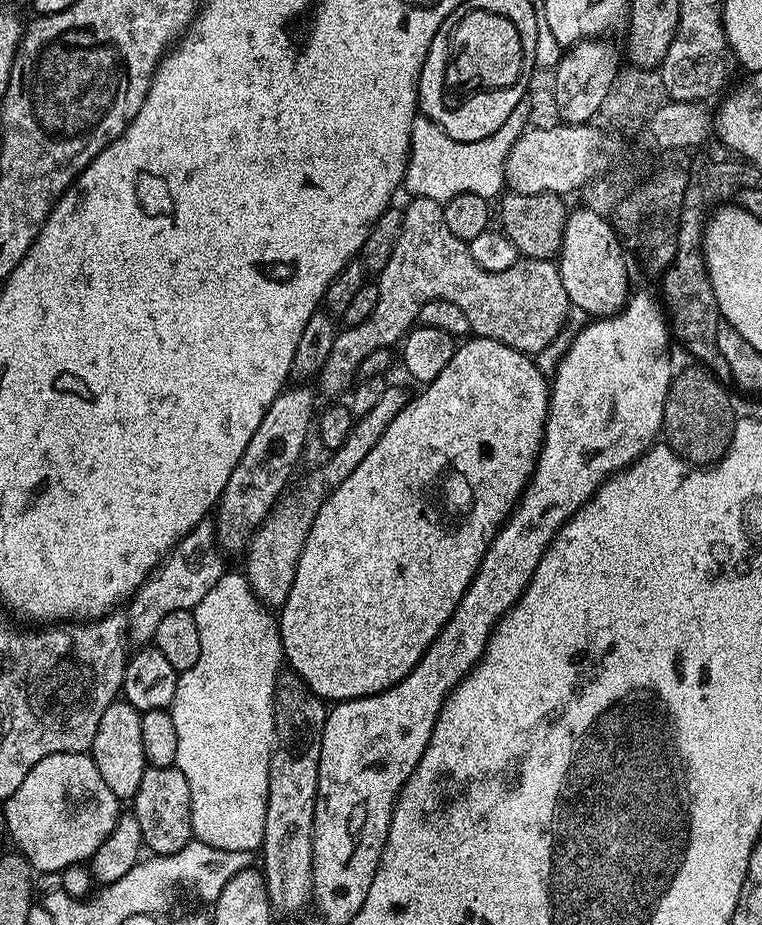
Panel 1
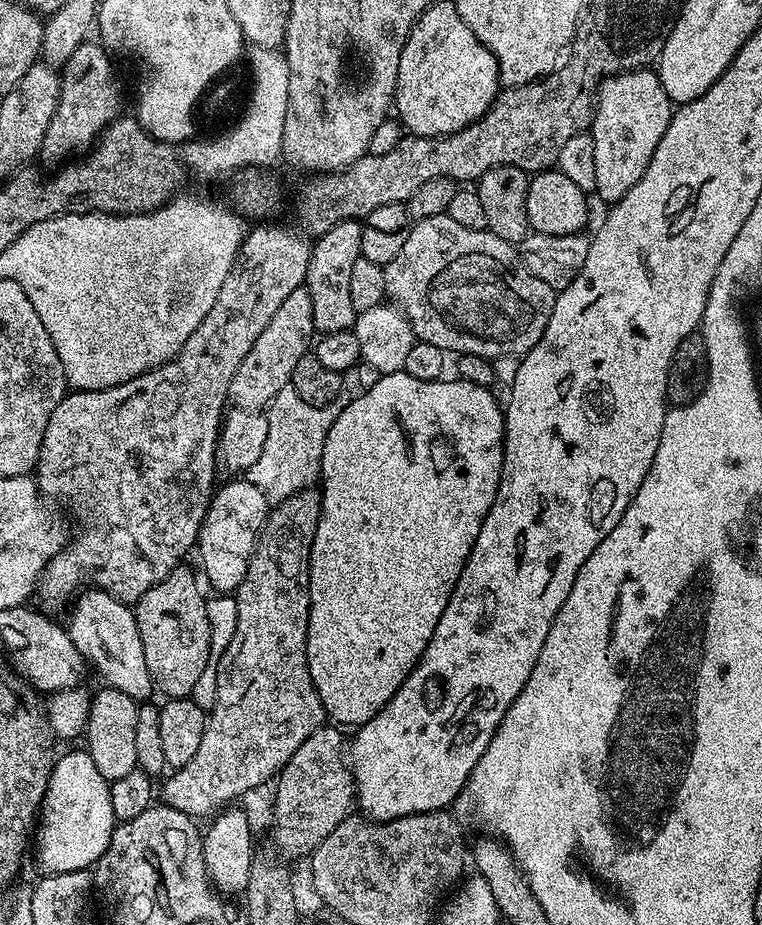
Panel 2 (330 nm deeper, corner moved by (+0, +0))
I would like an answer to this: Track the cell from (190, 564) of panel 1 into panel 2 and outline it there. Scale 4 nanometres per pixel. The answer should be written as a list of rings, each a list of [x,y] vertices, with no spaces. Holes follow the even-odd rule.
[[[301,286],[294,290],[278,306],[274,318],[270,318],[270,326],[258,334],[258,342],[250,346],[250,354],[242,358],[242,366],[234,370],[234,378],[230,382],[228,400],[224,403],[224,416],[220,420],[220,433],[216,439],[216,467],[225,477],[232,478],[243,473],[258,458],[262,458],[262,446],[266,446],[266,434],[268,433],[268,406],[280,391],[289,387],[292,383],[292,371],[298,366],[298,358],[302,358],[314,344],[314,305],[310,302],[308,289]]]

